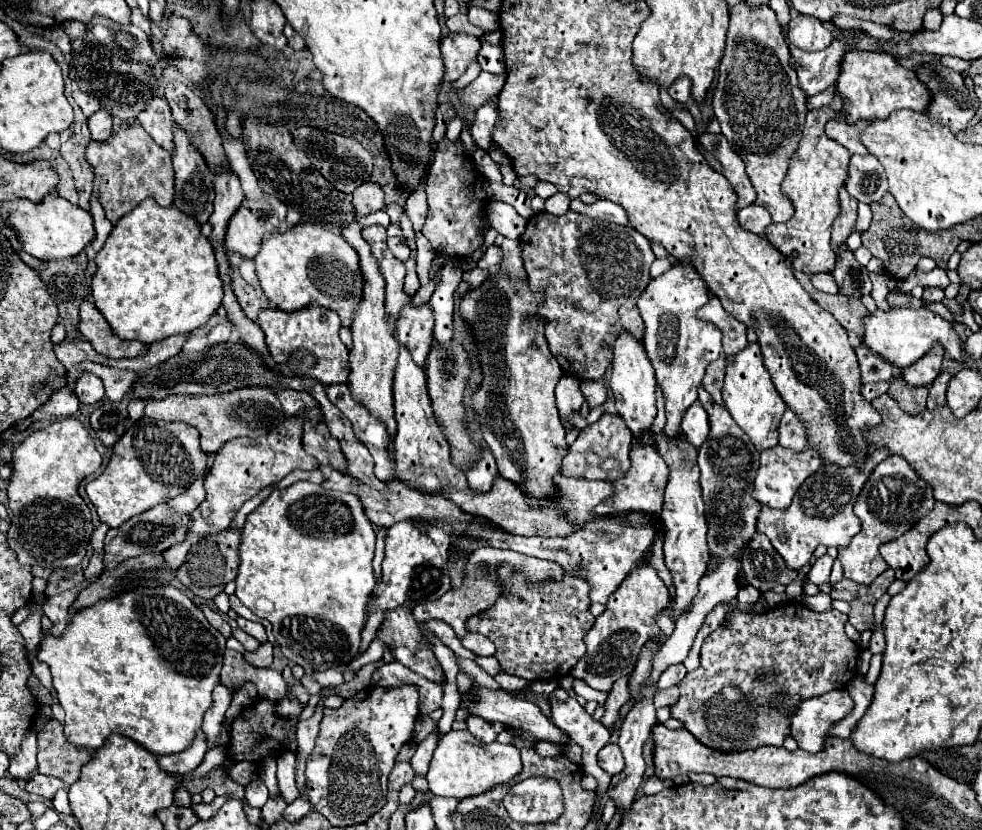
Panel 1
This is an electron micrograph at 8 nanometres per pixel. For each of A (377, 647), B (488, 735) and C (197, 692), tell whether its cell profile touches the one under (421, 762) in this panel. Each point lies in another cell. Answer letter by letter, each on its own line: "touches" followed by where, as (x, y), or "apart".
A: apart
B: apart
C: apart

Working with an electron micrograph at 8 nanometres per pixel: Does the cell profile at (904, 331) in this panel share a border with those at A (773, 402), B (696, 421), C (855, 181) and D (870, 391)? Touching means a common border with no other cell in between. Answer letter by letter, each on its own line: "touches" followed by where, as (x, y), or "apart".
A: apart
B: apart
C: apart
D: apart

